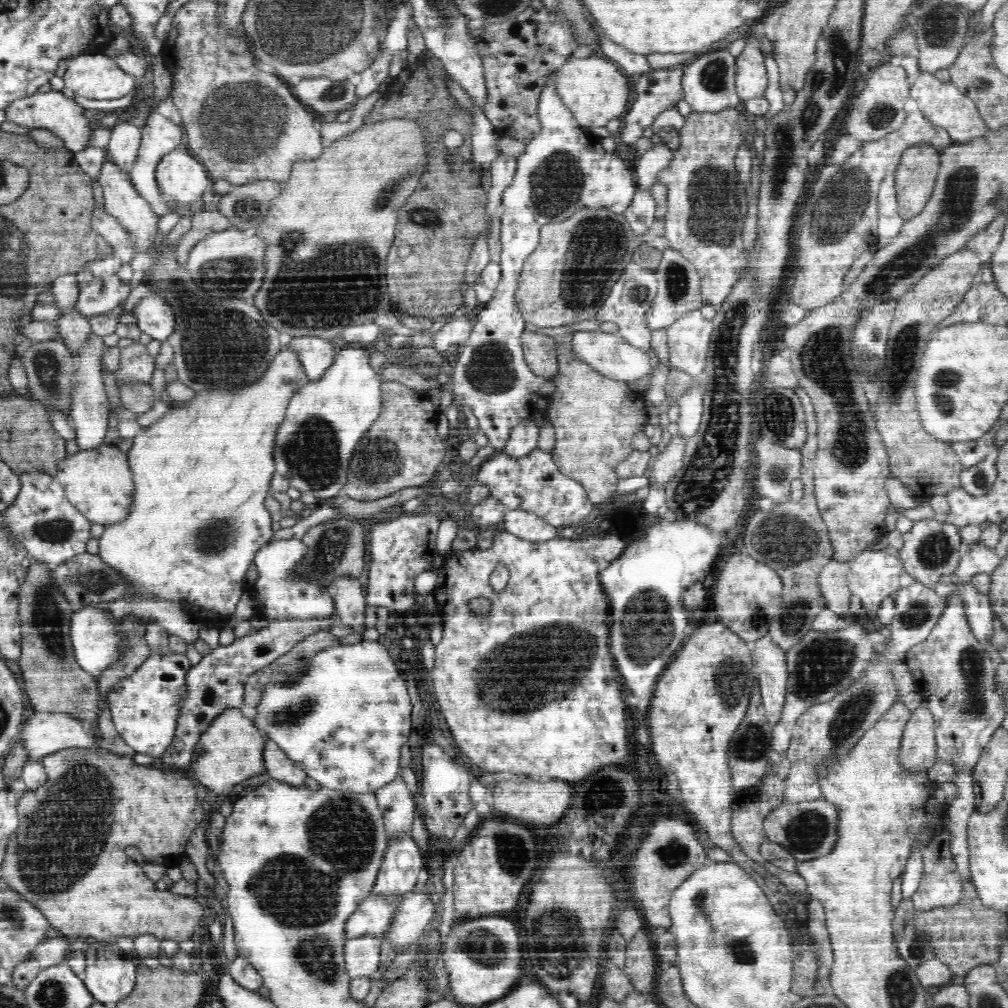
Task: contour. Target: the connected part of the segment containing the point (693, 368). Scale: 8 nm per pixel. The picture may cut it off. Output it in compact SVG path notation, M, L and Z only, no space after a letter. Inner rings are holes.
M700 310L683 313L675 320L667 329L670 366L693 378L703 375L713 328L712 320L704 318Z

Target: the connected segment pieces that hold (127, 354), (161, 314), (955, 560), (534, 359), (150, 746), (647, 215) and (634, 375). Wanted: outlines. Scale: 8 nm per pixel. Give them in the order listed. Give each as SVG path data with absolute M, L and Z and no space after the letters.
M134 342L131 346L121 349L116 378L134 380L134 382L150 382L152 372L158 372L158 364L146 349L146 345Z
M160 296L142 298L131 312L136 318L138 329L152 339L166 341L177 330L174 308Z
M939 517L914 521L912 528L902 535L904 544L900 548L899 557L904 571L913 576L918 584L928 589L934 589L942 576L953 578L961 561L960 529L960 527L949 526Z
M527 327L521 337L521 346L524 360L534 374L544 379L550 379L557 374L559 362L556 339L538 334L532 327Z
M154 653L134 673L120 679L108 694L108 709L116 730L136 753L161 757L174 741L179 702L185 695L184 683L192 667L185 654Z
M636 188L630 206L626 208L625 219L638 236L645 236L655 221L657 204L652 198L650 188Z
M600 330L594 332L577 332L573 338L572 351L576 357L593 367L596 372L608 378L624 381L637 381L649 377L652 372L648 353L640 348L630 345L618 333L606 334Z

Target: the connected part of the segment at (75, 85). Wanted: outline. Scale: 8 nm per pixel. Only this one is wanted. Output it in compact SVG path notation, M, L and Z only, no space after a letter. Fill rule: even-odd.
M104 52L82 54L67 60L66 88L84 98L112 100L132 93L140 82L123 72Z

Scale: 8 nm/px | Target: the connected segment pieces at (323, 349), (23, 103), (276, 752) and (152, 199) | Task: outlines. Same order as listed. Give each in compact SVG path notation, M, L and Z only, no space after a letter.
M314 336L294 338L292 347L298 351L302 368L310 381L315 381L330 368L338 348L333 340L328 341Z
M53 89L44 93L38 91L32 96L14 100L4 111L8 120L16 124L27 126L29 129L50 130L50 133L60 137L64 141L64 146L74 154L90 144L89 136L93 129L89 126L89 119L83 115L84 108L73 98L66 97L62 91Z
M268 739L265 744L264 761L271 779L294 787L304 786L304 782L308 778L306 772L289 760L287 755Z
M153 111L147 117L146 124L141 128L141 131L142 138L138 154L129 172L130 182L134 186L134 190L138 191L138 195L146 200L147 206L150 206L151 210L156 212L156 216L164 216L174 211L174 206L170 204L168 199L164 198L164 192L161 191L160 185L157 183L155 172L162 156L166 156L166 153L181 146L180 138L182 138L184 129L160 113Z

